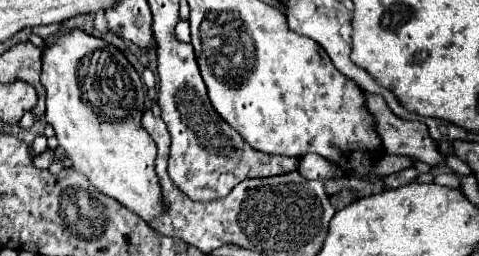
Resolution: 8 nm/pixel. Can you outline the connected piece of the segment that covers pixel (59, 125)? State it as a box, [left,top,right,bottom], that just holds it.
[42,30,166,222]

